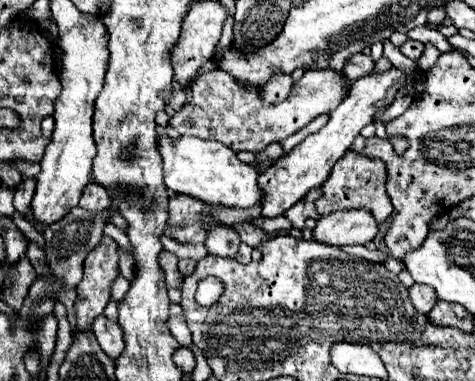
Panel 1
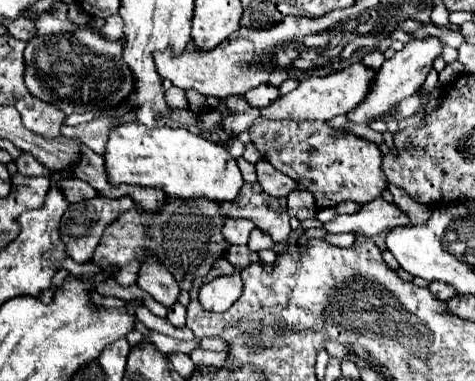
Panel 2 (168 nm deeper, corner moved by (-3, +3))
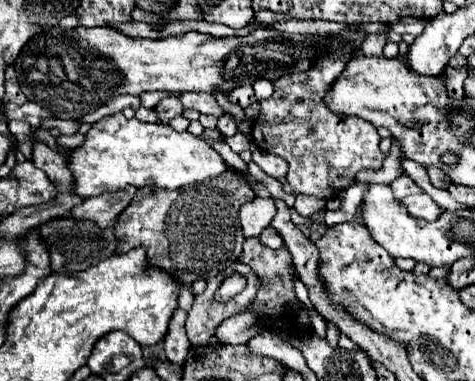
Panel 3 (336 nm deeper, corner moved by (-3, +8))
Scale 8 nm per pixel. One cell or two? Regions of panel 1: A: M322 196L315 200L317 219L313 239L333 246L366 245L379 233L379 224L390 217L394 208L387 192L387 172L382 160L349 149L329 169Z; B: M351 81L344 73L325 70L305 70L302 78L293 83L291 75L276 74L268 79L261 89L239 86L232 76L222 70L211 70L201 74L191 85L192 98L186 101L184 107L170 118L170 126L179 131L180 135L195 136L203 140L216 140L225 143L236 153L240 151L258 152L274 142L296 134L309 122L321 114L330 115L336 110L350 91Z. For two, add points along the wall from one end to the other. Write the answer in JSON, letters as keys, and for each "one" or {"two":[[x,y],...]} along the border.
{"A":{"two":[[319,217],[339,209],[362,206],[379,223]]},"B":{"two":[[293,83],[287,96],[278,103],[265,104],[260,99],[261,89]]}}

